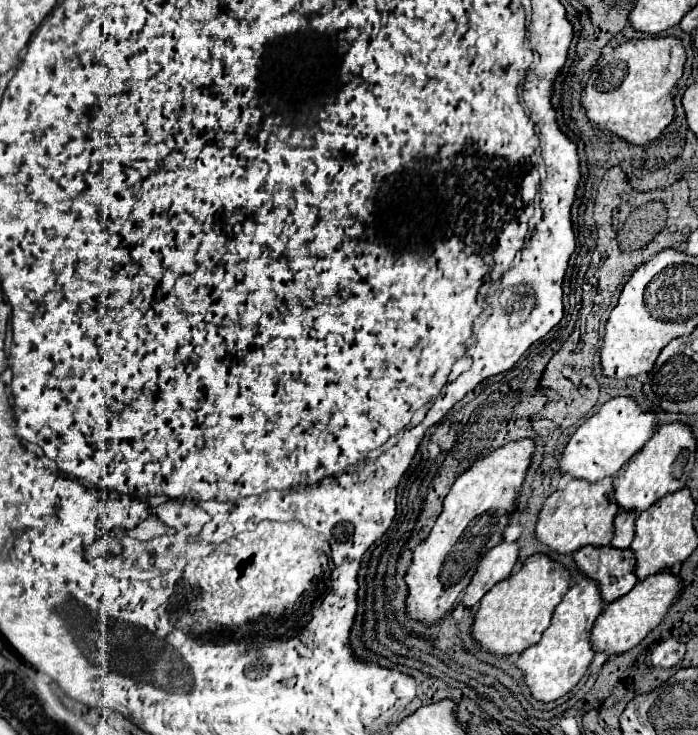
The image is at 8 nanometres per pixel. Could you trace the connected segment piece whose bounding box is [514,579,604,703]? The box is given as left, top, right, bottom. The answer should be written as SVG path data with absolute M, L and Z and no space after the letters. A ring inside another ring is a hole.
M582 579L562 597L560 605L554 609L552 625L542 633L542 639L530 645L526 651L522 651L522 655L514 661L514 665L524 675L524 683L530 695L536 701L540 703L556 701L582 679L594 657L590 643L590 629L596 617L602 613L602 609L604 601L602 597L598 597L598 587L590 579Z

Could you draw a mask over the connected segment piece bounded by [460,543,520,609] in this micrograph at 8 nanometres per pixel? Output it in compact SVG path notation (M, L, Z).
M500 543L482 555L470 585L460 597L460 603L466 609L478 605L478 601L488 589L492 589L496 583L500 583L512 573L514 563L518 561L518 549L518 543Z

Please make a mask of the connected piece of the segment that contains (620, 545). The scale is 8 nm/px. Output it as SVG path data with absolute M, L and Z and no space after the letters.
M622 511L614 519L614 537L610 545L614 549L628 549L632 539L634 539L634 521L636 513L634 511Z

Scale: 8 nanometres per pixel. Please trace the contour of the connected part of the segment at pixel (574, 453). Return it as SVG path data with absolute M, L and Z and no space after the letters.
M616 397L612 401L606 401L570 437L558 461L558 469L564 475L572 475L574 479L586 479L590 483L596 483L604 477L614 477L620 471L620 467L634 453L638 453L644 447L644 443L654 435L654 427L654 413L638 409L632 399Z

